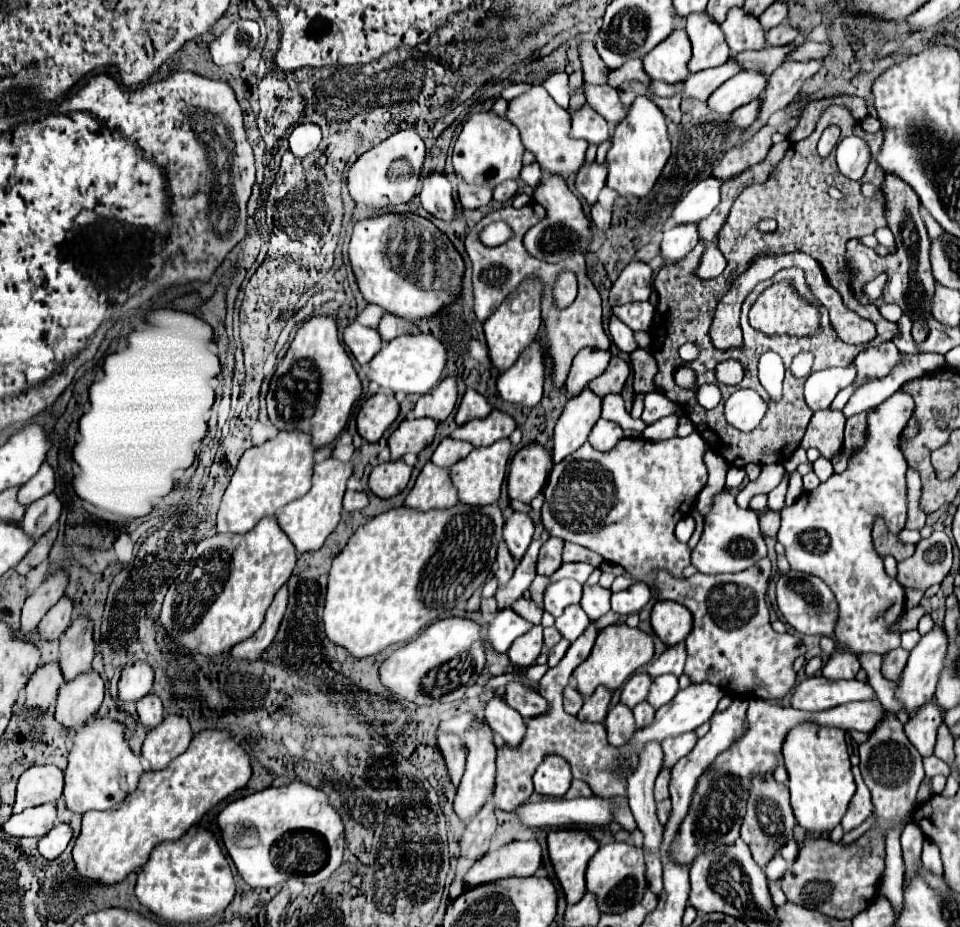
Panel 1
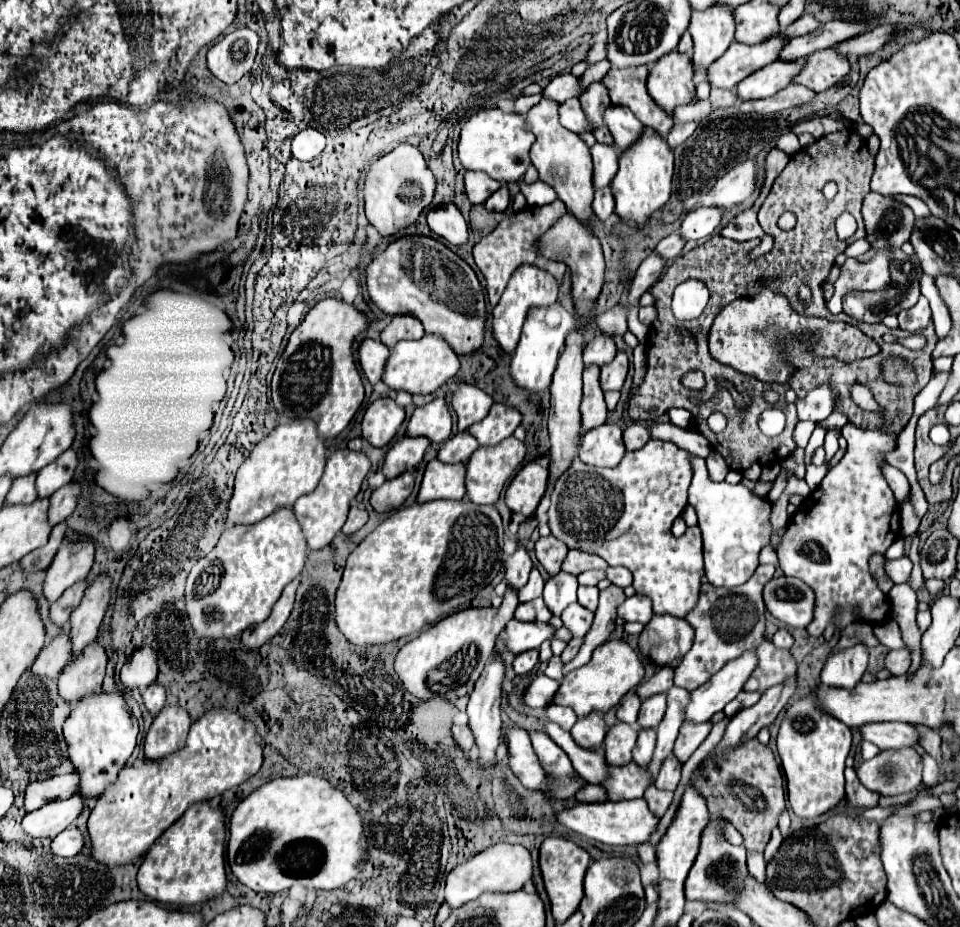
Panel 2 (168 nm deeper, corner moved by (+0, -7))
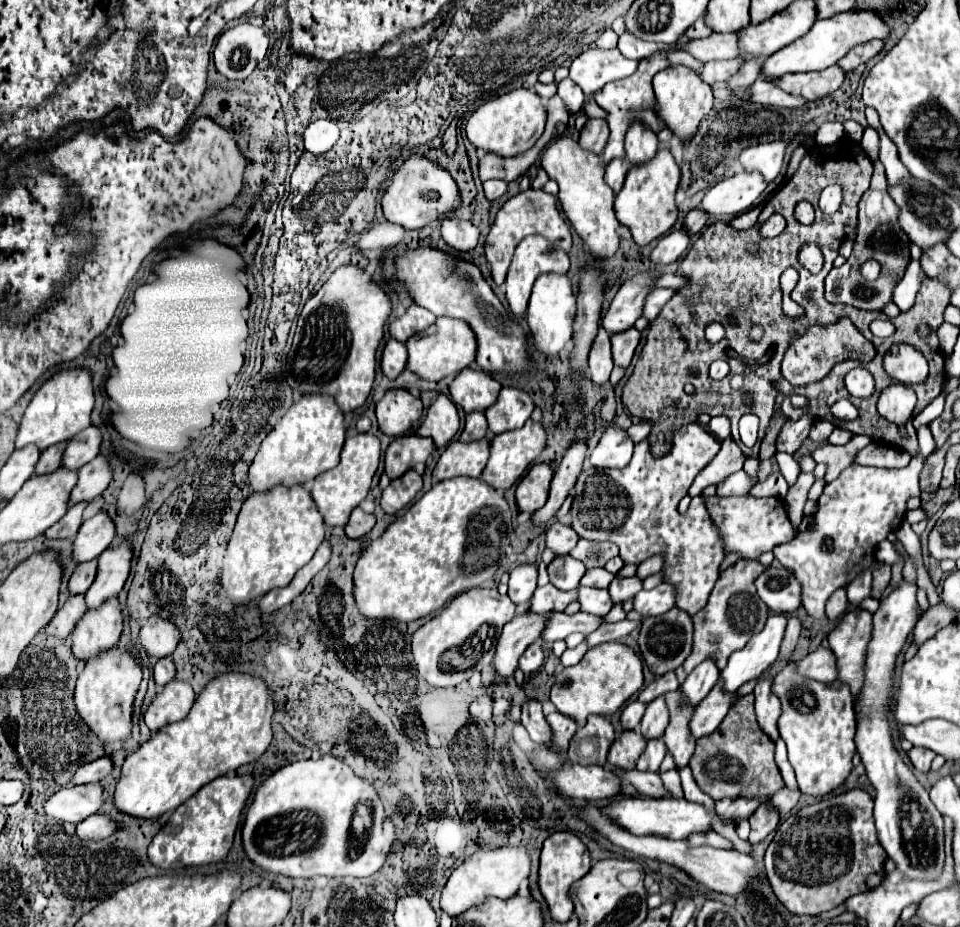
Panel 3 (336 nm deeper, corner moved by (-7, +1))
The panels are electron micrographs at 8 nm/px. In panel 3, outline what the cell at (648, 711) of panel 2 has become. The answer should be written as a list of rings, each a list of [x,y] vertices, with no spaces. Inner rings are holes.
[[[656,698],[646,706],[646,714],[642,718],[640,724],[640,732],[642,736],[646,736],[646,740],[654,740],[654,738],[662,738],[664,730],[668,726],[668,708],[664,698]]]

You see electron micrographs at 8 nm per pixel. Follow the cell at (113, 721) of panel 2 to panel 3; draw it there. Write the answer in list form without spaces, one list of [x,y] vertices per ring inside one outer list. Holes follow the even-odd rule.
[[[108,648],[88,660],[78,674],[76,682],[76,708],[82,720],[90,726],[90,730],[108,746],[114,740],[124,740],[132,732],[132,702],[136,698],[136,690],[142,680],[140,662],[126,650]]]

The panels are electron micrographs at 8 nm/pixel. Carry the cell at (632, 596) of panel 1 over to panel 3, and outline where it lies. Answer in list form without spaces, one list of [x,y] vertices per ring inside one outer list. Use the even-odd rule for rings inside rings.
[[[662,582],[654,590],[640,590],[634,596],[634,610],[640,612],[644,618],[660,616],[676,606],[676,588],[672,584]]]

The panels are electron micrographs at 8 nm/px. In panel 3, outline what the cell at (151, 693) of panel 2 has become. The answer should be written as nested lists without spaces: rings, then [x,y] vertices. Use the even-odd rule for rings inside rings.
[[[166,656],[164,660],[156,662],[156,666],[154,666],[154,680],[156,680],[158,688],[166,686],[174,678],[174,674],[176,674],[176,668],[174,668],[170,656]]]

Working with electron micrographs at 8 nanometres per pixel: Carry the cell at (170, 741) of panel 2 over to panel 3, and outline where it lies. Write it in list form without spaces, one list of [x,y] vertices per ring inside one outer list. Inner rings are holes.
[[[172,680],[166,686],[162,686],[144,712],[144,722],[150,728],[150,732],[156,732],[166,724],[186,718],[194,704],[194,698],[196,694],[192,686],[180,680]]]

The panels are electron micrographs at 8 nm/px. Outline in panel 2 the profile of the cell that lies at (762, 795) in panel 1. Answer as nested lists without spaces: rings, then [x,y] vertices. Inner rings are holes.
[[[757,738],[745,742],[743,746],[735,748],[729,756],[723,756],[715,762],[705,764],[705,772],[695,780],[695,788],[705,796],[709,812],[725,816],[743,836],[743,846],[749,852],[763,852],[769,844],[771,830],[779,824],[779,816],[785,810],[785,788],[783,788],[783,774],[779,764],[775,762],[775,756],[769,746],[761,746]]]

